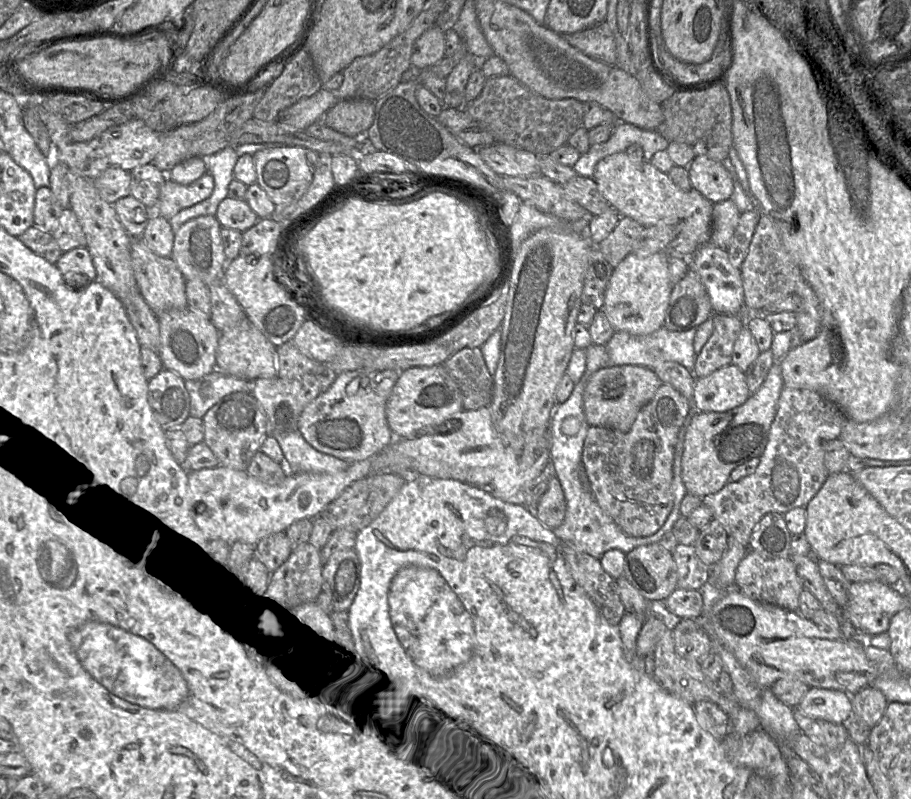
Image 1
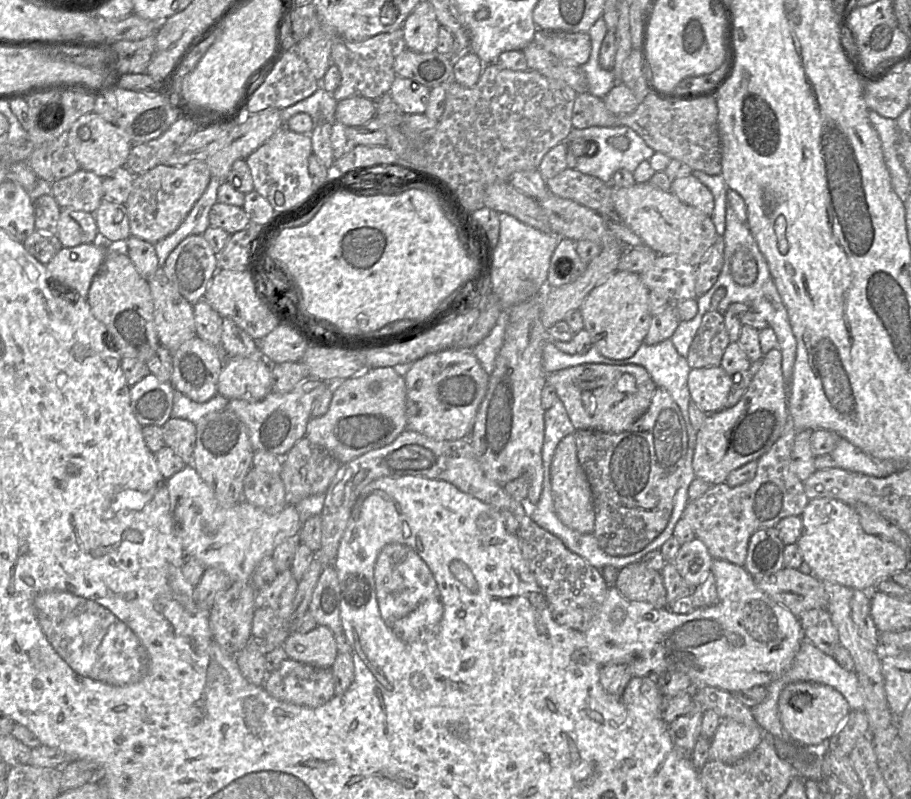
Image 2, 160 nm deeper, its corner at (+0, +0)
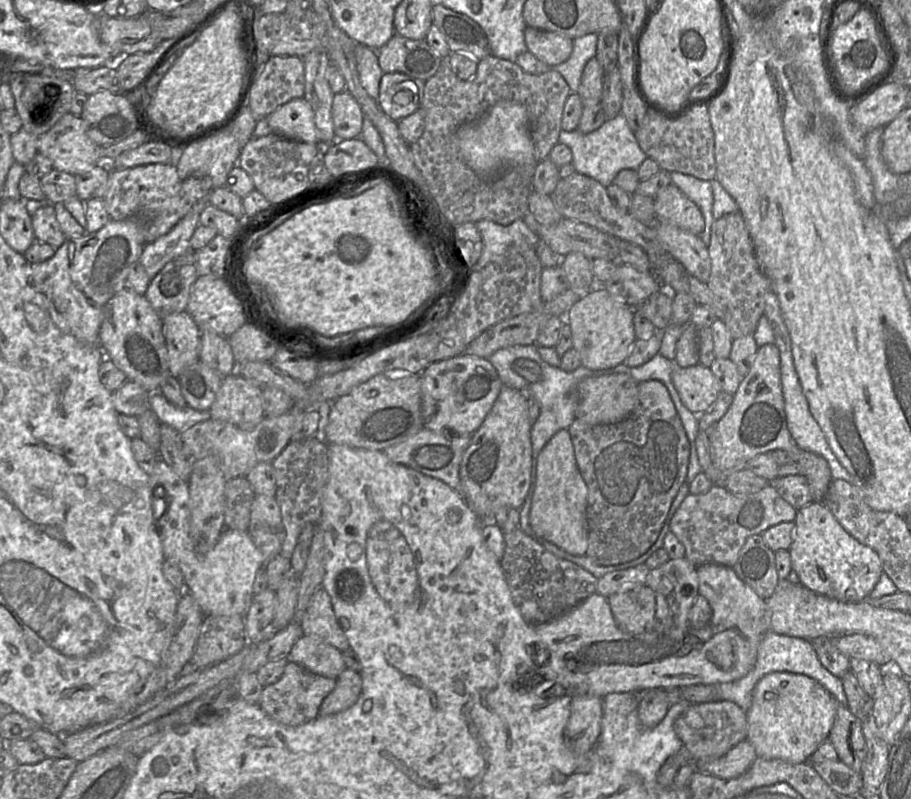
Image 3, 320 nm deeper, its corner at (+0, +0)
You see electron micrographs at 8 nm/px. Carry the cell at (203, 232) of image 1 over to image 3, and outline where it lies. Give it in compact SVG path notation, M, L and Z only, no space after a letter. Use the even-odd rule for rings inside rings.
M188 250L169 261L151 280L144 296L161 319L186 310L190 290L199 277L196 251Z

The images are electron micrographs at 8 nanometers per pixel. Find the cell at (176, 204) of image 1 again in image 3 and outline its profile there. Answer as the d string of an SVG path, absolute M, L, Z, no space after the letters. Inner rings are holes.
M161 163L111 169L103 201L110 219L134 218L139 221L145 243L167 234L193 207L182 188L175 165Z

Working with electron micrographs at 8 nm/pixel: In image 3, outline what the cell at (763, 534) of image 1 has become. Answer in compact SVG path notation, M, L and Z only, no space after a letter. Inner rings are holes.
M761 534L746 539L732 568L763 599L773 594L780 581L775 552L765 544Z

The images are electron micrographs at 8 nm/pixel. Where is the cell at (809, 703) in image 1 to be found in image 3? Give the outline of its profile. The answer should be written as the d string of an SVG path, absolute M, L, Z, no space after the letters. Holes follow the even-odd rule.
M785 671L768 673L754 687L752 703L746 712L746 739L753 745L757 757L807 762L828 738L838 705L823 685L806 675Z

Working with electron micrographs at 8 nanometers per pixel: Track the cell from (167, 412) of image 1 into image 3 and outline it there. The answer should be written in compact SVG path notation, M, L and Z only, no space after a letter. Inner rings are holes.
M128 380L112 392L112 401L118 413L137 417L150 409L150 394L139 384Z

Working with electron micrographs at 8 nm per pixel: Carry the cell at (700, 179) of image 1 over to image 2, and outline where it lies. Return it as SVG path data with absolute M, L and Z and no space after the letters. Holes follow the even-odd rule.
M689 175L673 180L670 191L683 203L699 209L712 218L715 204L713 194L695 176Z

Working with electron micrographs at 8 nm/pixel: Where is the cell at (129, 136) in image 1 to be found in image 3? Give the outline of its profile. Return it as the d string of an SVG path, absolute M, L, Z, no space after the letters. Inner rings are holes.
M71 113L37 137L37 148L51 160L54 169L72 175L103 164L103 147L88 137L85 121Z

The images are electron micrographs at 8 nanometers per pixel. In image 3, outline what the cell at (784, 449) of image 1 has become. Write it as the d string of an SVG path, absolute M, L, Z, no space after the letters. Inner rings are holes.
M769 482L760 491L736 496L724 484L713 484L703 494L688 494L670 522L670 531L685 548L685 558L695 566L716 563L733 567L746 539L781 522L794 521L797 509L784 500Z

